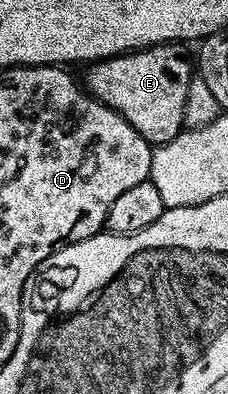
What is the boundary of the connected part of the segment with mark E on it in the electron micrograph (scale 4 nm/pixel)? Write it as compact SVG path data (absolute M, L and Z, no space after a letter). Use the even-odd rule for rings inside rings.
M163 44L101 59L87 69L85 85L95 98L124 115L147 142L170 142L186 126L184 106L190 82L196 76L195 67L190 67L190 58L182 50L178 44Z

